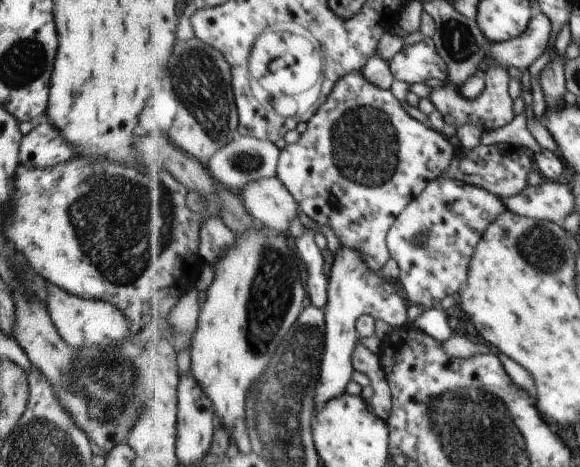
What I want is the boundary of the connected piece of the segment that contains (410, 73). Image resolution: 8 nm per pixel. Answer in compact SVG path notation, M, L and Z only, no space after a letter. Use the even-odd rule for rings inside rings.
M424 38L413 45L405 45L402 51L389 62L395 79L407 83L420 83L428 79L449 77L448 64L438 53L432 38Z

